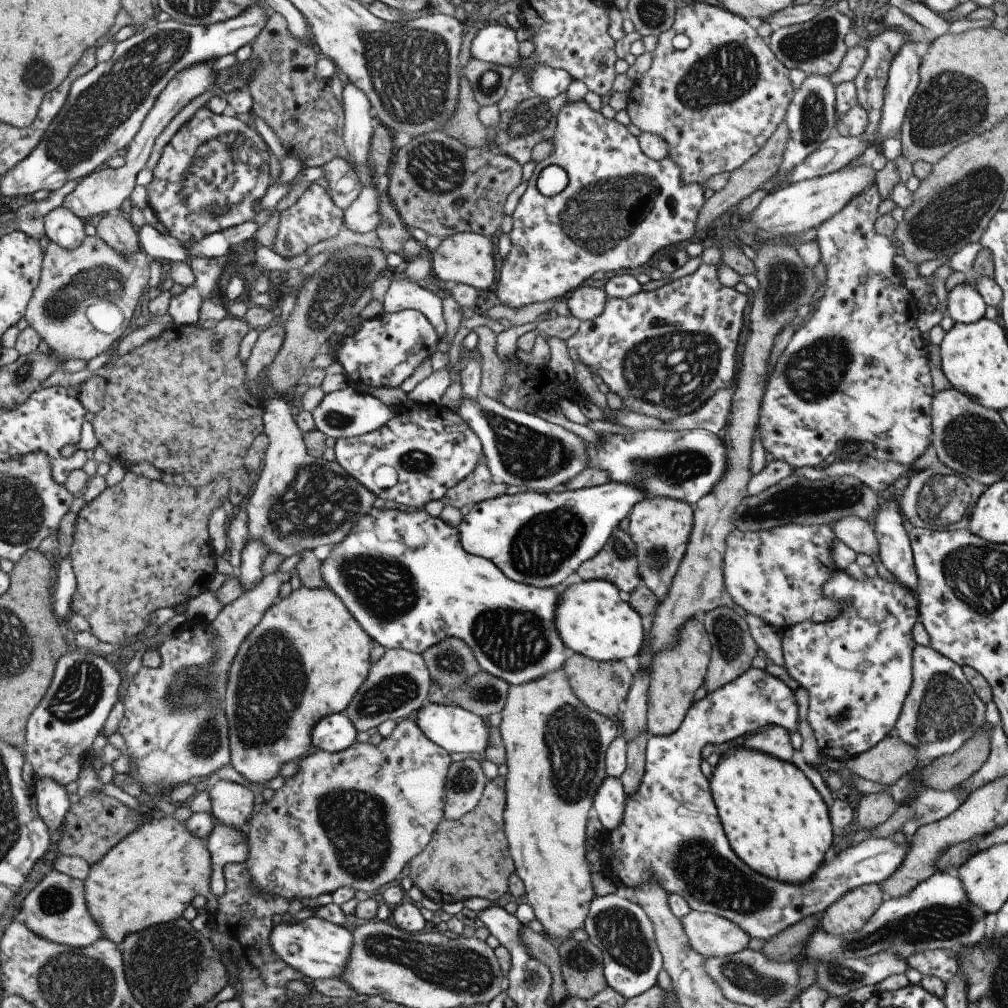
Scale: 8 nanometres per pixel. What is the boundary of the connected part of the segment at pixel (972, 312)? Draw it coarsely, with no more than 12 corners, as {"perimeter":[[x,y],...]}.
{"perimeter":[[971,283],[946,294],[945,314],[954,323],[983,317],[981,295]]}

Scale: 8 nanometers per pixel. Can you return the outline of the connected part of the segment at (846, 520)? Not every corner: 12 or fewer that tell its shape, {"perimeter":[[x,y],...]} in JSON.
{"perimeter":[[845,515],[828,524],[853,552],[877,554],[871,522]]}

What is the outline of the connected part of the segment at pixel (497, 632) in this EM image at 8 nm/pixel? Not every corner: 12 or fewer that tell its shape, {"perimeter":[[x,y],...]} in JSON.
{"perimeter":[[371,507],[320,562],[385,649],[462,640],[520,685],[562,666],[558,588],[425,509]]}

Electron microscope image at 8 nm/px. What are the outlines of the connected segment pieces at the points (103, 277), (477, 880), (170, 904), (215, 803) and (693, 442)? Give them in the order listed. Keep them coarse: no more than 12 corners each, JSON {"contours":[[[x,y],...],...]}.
{"contours":[[[86,236],[49,241],[25,320],[60,359],[88,362],[121,332],[86,308],[142,308],[149,258]],[[504,776],[408,862],[423,896],[493,902],[514,868]],[[147,818],[91,865],[86,909],[117,945],[181,917],[210,916],[204,840]],[[233,781],[207,791],[213,817],[236,829],[257,799]],[[705,429],[598,432],[587,469],[697,502],[723,476]]]}

